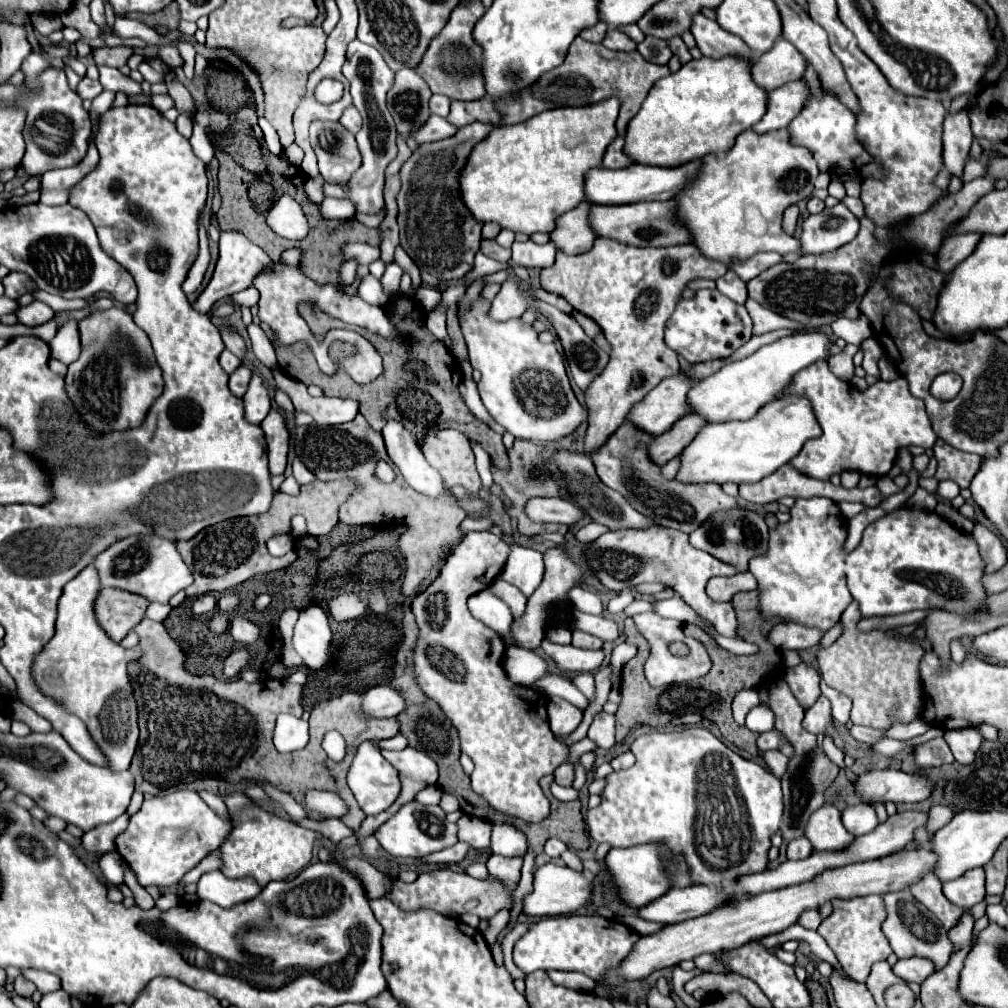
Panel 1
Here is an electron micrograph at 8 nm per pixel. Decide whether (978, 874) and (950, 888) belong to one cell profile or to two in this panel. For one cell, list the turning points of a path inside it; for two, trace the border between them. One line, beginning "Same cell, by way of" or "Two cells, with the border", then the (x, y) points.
Same cell, by way of (966, 884)

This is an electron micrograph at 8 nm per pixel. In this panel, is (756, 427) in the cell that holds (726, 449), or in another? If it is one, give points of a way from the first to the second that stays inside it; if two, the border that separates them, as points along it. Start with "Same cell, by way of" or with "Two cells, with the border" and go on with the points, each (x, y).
Same cell, by way of (734, 455)

